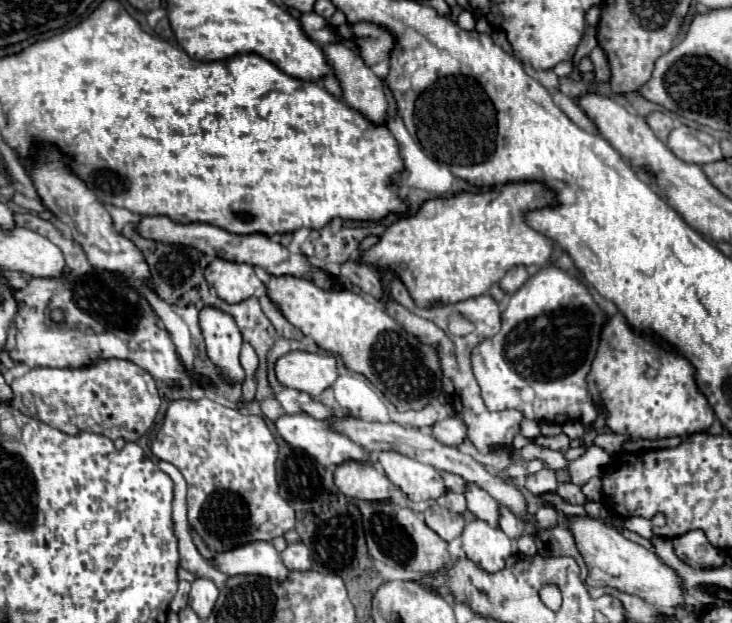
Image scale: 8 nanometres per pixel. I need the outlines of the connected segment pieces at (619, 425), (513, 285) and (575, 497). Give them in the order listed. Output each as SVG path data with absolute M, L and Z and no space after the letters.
M620 312L610 316L600 330L600 344L592 360L592 368L586 376L586 382L592 398L598 398L606 414L606 426L612 432L626 434L630 438L646 438L646 440L660 440L672 436L684 438L696 432L706 432L714 422L714 412L708 406L706 398L698 392L694 382L694 368L688 364L688 360L664 352L648 338L636 336L636 332L626 324Z
M516 266L516 268L510 268L504 278L500 278L498 286L504 290L504 292L516 292L516 288L520 288L520 284L524 284L524 280L528 280L528 272L524 266Z
M560 482L558 488L556 488L556 492L558 492L566 502L570 502L570 504L580 504L580 506L584 506L584 502L586 502L586 496L582 494L580 486L576 486L576 484L572 484L572 482Z

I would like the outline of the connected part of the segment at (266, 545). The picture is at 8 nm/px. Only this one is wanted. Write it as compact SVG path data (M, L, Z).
M262 540L246 542L228 552L218 552L210 560L210 564L216 570L224 572L226 576L262 574L274 580L284 580L284 576L288 574L282 560L278 558L276 548L270 542L262 542Z

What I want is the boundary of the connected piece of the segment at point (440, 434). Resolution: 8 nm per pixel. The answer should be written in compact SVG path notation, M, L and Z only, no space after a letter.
M448 416L432 424L432 436L448 446L458 446L466 438L466 428L464 422L456 416Z

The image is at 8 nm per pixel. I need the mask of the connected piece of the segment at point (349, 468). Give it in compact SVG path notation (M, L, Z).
M348 460L334 470L334 484L346 498L390 500L388 478L372 464Z

